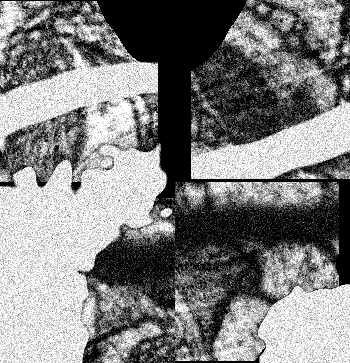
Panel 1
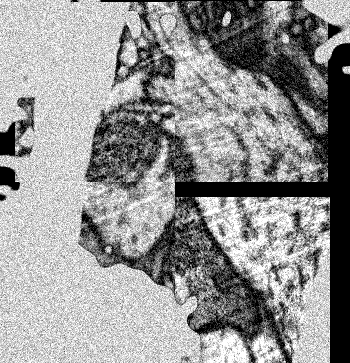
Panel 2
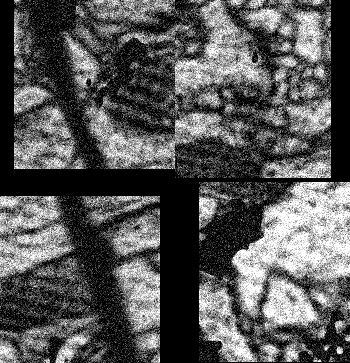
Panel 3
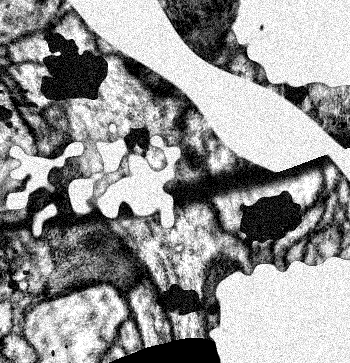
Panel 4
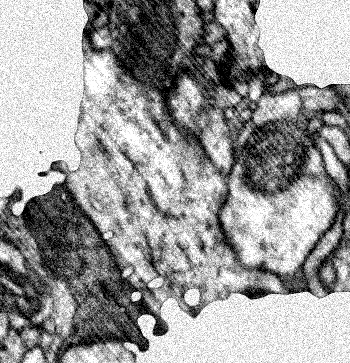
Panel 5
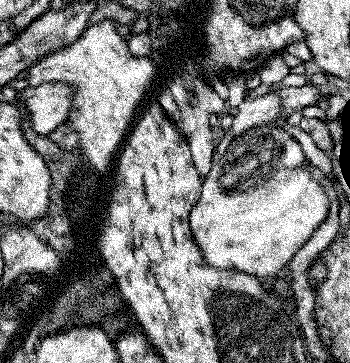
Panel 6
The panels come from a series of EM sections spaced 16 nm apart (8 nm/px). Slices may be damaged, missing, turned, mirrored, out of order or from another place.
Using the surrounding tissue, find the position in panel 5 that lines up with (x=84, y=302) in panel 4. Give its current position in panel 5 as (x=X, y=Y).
(x=104, y=355)

